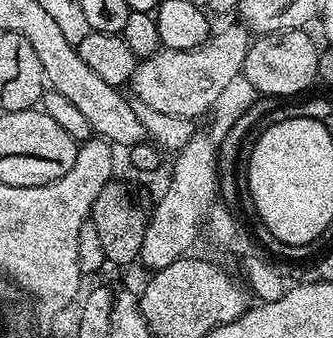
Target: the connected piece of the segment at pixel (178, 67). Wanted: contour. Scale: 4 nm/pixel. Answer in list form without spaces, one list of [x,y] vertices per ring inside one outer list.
[[[243,26],[228,28],[209,37],[205,44],[190,50],[161,47],[159,51],[141,59],[130,79],[131,95],[160,114],[180,116],[192,120],[204,111],[215,109],[219,94],[230,80],[241,75],[250,43],[249,29]]]

